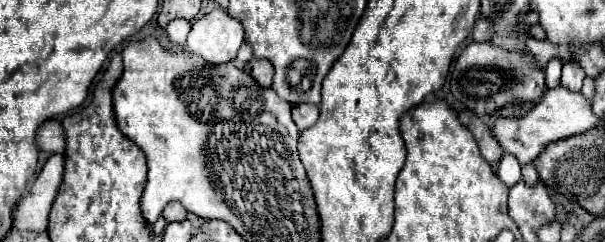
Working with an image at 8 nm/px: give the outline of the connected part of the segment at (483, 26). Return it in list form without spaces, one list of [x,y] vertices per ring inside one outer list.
[[[478,19],[476,25],[474,25],[474,41],[490,41],[490,35],[492,35],[492,25],[488,19]]]

